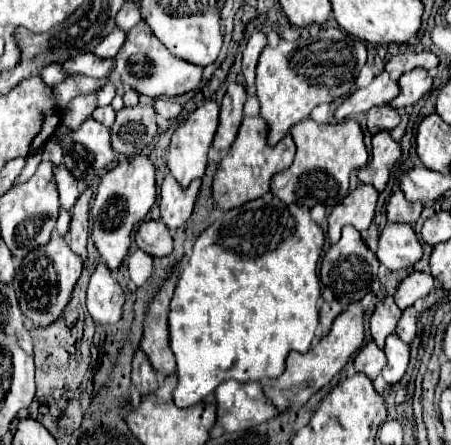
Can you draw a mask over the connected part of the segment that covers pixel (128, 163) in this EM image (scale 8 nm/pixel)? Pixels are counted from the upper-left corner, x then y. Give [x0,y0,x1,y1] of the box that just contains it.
[92,157,156,271]

